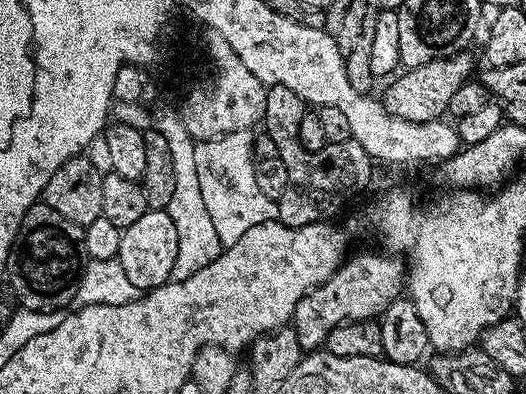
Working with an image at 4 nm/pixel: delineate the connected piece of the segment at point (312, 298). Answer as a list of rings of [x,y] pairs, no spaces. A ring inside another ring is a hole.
[[[379,251],[352,254],[343,260],[333,277],[329,277],[329,281],[317,285],[304,299],[297,301],[293,326],[297,333],[297,341],[304,352],[310,353],[322,348],[329,333],[333,333],[337,325],[366,319],[378,320],[385,313],[385,309],[389,309],[392,301],[404,294],[404,264],[394,254]]]

